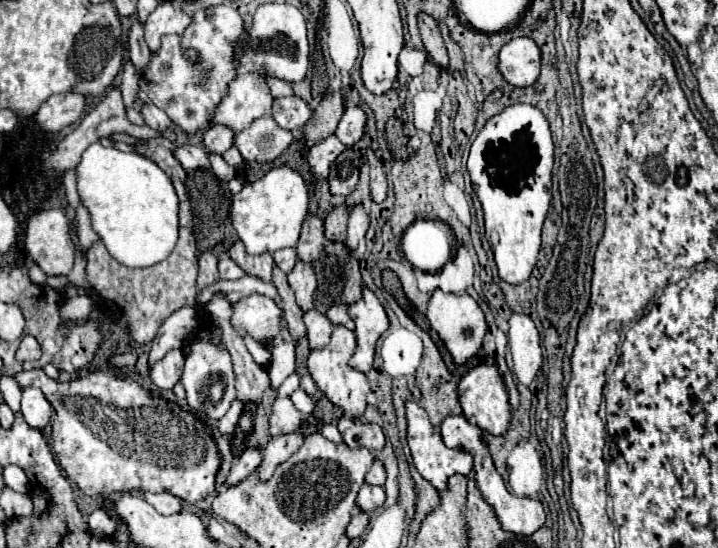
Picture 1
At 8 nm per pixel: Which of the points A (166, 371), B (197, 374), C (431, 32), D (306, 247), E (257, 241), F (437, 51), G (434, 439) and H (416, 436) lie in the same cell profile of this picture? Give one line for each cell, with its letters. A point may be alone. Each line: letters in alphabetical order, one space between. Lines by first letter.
A
B
C F
D
E
G H

